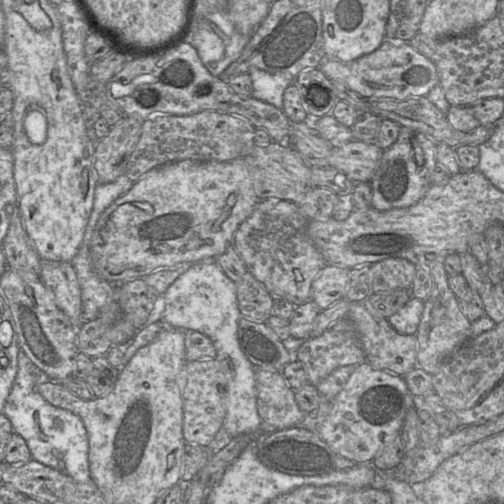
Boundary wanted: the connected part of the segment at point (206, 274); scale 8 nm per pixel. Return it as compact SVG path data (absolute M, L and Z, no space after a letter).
M201 261L181 274L162 294L161 322L147 323L123 347L123 368L134 354L152 342L164 326L183 331L194 330L211 339L227 380L227 409L223 430L233 438L241 434L262 434L262 420L257 410L256 368L247 359L238 340L238 323L241 313L237 301L237 284L219 267L216 261Z

